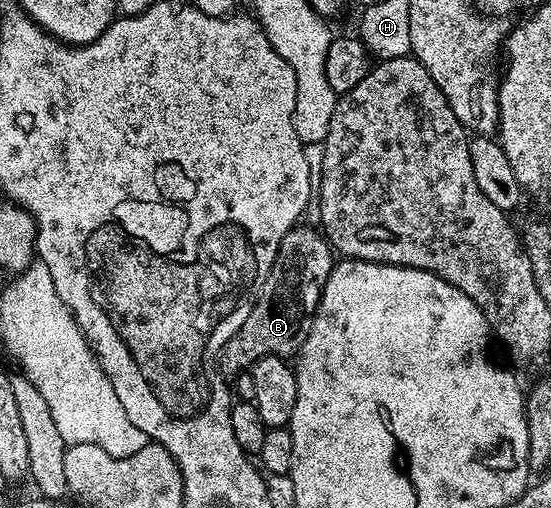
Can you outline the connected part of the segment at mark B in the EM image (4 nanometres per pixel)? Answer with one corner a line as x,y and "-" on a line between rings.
297,225
286,233
286,237
282,237
274,265
260,286
256,304
250,309
250,317
246,317
240,326
240,334
234,342
224,344
218,366
225,376
237,374
236,355
245,365
251,365
267,355
276,355
279,359
299,355
312,318
316,315
316,307
320,304
324,282
334,266
334,252
328,240
319,230
311,231
304,226

